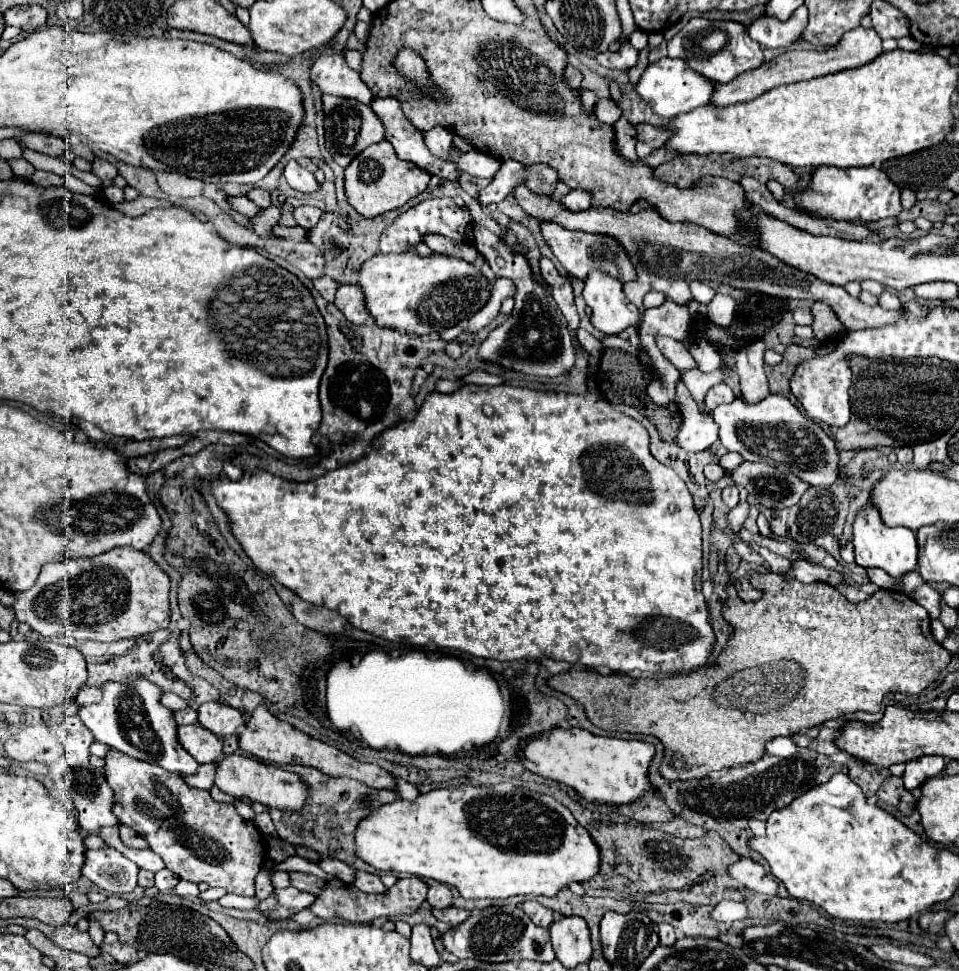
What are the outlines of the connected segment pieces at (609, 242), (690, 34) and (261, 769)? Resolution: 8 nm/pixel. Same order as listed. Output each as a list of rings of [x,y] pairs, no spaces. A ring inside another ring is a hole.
[[[543,222],[541,224],[543,230],[543,238],[549,244],[553,256],[561,262],[561,266],[569,272],[569,276],[575,276],[579,280],[585,280],[589,276],[591,270],[601,270],[605,274],[609,274],[611,278],[619,280],[621,284],[637,280],[637,272],[635,266],[631,264],[625,248],[621,246],[619,240],[605,236],[605,234],[587,234],[587,232],[571,232],[555,222]]]
[[[691,18],[687,22],[685,28],[681,28],[669,42],[667,42],[667,52],[669,58],[683,58],[693,70],[701,72],[703,76],[711,78],[713,82],[731,82],[735,76],[739,76],[741,72],[759,68],[763,64],[763,50],[759,46],[759,42],[751,40],[747,34],[747,28],[739,22],[729,22],[729,20],[707,20],[707,18]],[[711,34],[725,34],[723,42],[719,46],[707,46],[707,38]]]
[[[223,756],[217,762],[217,774],[215,774],[215,786],[219,786],[223,792],[231,796],[247,796],[253,802],[261,802],[263,806],[281,808],[281,810],[301,810],[307,798],[307,790],[303,790],[303,782],[297,774],[281,770],[277,766],[253,760],[249,756]]]

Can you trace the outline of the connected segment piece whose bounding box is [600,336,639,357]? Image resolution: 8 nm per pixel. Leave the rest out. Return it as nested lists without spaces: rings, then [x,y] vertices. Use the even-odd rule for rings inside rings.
[[[609,336],[600,340],[604,348],[621,348],[627,353],[639,357],[639,350],[631,346],[619,336]]]

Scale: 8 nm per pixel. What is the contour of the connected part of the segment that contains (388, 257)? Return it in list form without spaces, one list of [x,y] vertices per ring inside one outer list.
[[[407,252],[377,254],[363,262],[359,288],[365,296],[365,308],[377,326],[407,334],[431,334],[451,328],[481,310],[491,286],[479,266],[443,254],[419,256],[417,252]]]

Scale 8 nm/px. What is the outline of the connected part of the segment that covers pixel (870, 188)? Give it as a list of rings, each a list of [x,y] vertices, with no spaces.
[[[819,166],[813,172],[811,188],[797,196],[797,202],[811,214],[823,216],[823,218],[835,218],[835,220],[855,220],[859,218],[863,224],[897,216],[901,208],[899,200],[899,188],[887,178],[887,174],[875,166],[867,168],[833,168],[833,166]]]

